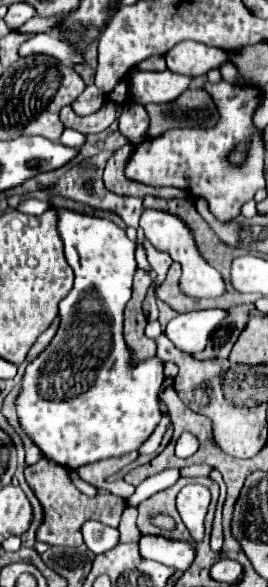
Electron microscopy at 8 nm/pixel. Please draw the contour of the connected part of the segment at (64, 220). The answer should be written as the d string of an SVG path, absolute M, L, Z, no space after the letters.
M58 210L58 232L64 242L64 254L74 270L74 286L58 306L58 330L50 344L26 366L22 390L16 398L16 414L22 432L42 450L42 454L66 468L78 468L112 456L134 452L160 424L158 392L164 372L156 358L138 362L130 368L130 352L122 338L122 314L132 294L136 270L134 242L126 238L125 230L110 220L82 216L70 210Z

